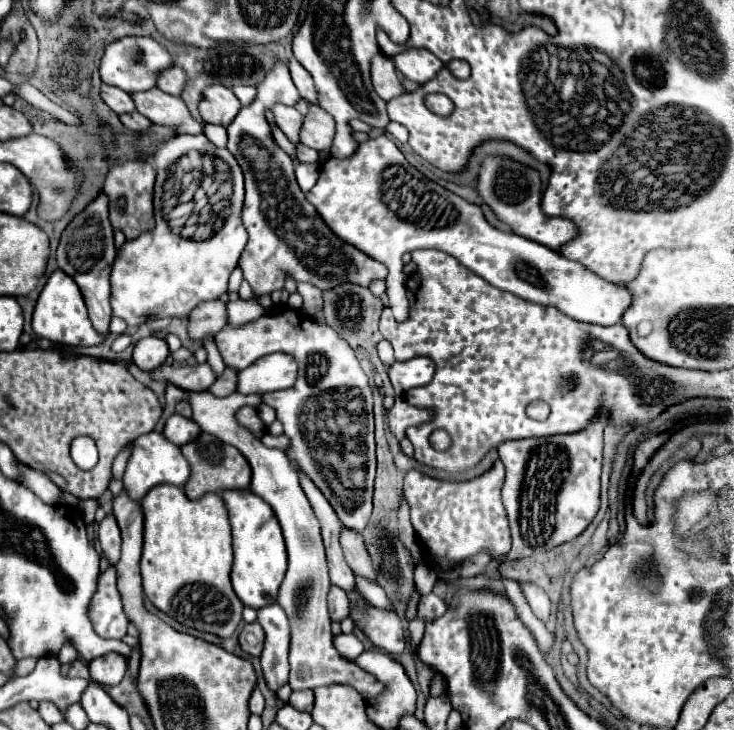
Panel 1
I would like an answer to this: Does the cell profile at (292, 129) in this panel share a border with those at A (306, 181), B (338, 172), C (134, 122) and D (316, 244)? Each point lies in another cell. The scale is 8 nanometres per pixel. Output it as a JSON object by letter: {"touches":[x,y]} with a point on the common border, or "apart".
{"A":"apart","B":"apart","C":"apart","D":{"touches":[282,103]}}

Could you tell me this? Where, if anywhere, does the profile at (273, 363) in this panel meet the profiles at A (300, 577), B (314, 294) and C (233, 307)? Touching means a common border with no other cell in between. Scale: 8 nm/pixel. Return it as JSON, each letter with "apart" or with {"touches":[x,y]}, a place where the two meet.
{"A":{"touches":[247,394]},"B":"apart","C":"apart"}

